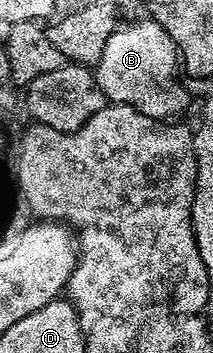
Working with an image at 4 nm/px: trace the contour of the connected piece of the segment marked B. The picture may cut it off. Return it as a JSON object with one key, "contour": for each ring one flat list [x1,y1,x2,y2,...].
{"contour":[[141,18,136,22,126,23,118,28,111,38,107,38,107,46,103,46,101,61,95,66,97,85,106,101,114,104,129,104,135,110,147,114,147,118,172,121,189,104,189,92,177,81,177,68,179,72,179,53,171,34,163,30,156,20]]}

